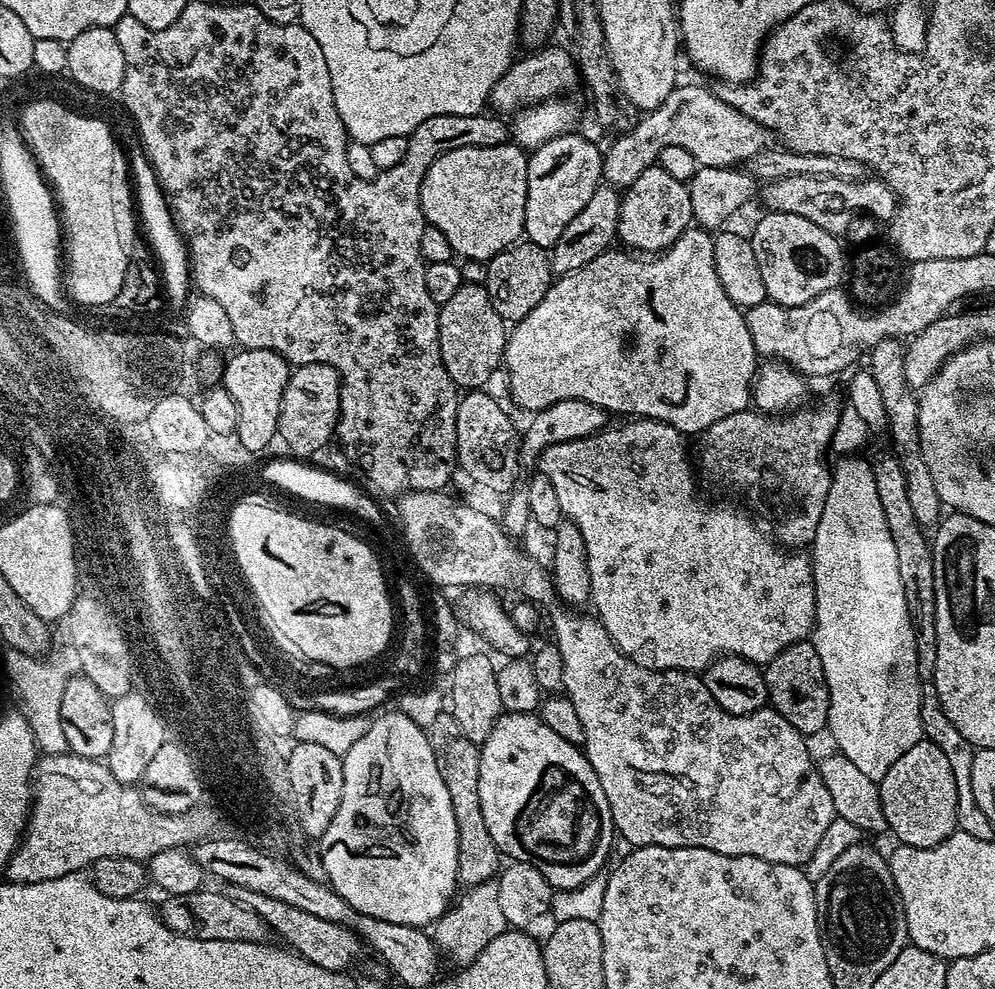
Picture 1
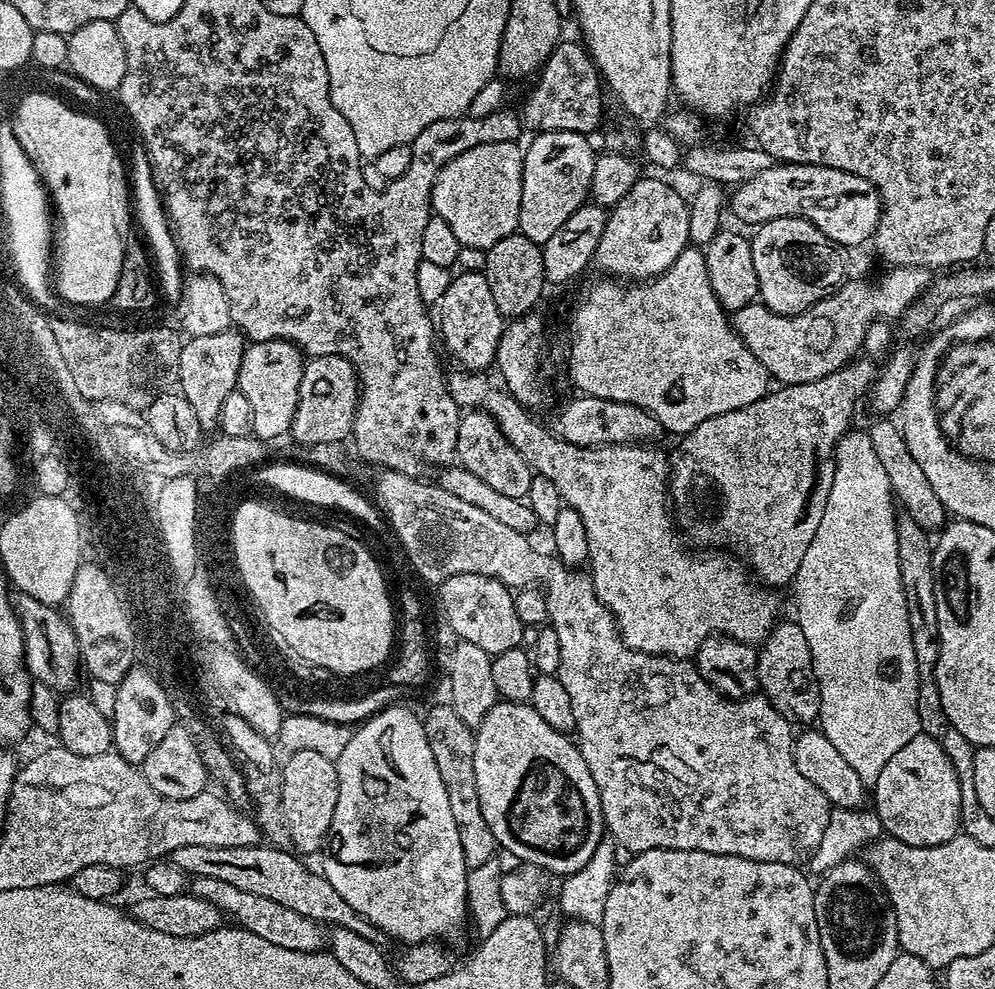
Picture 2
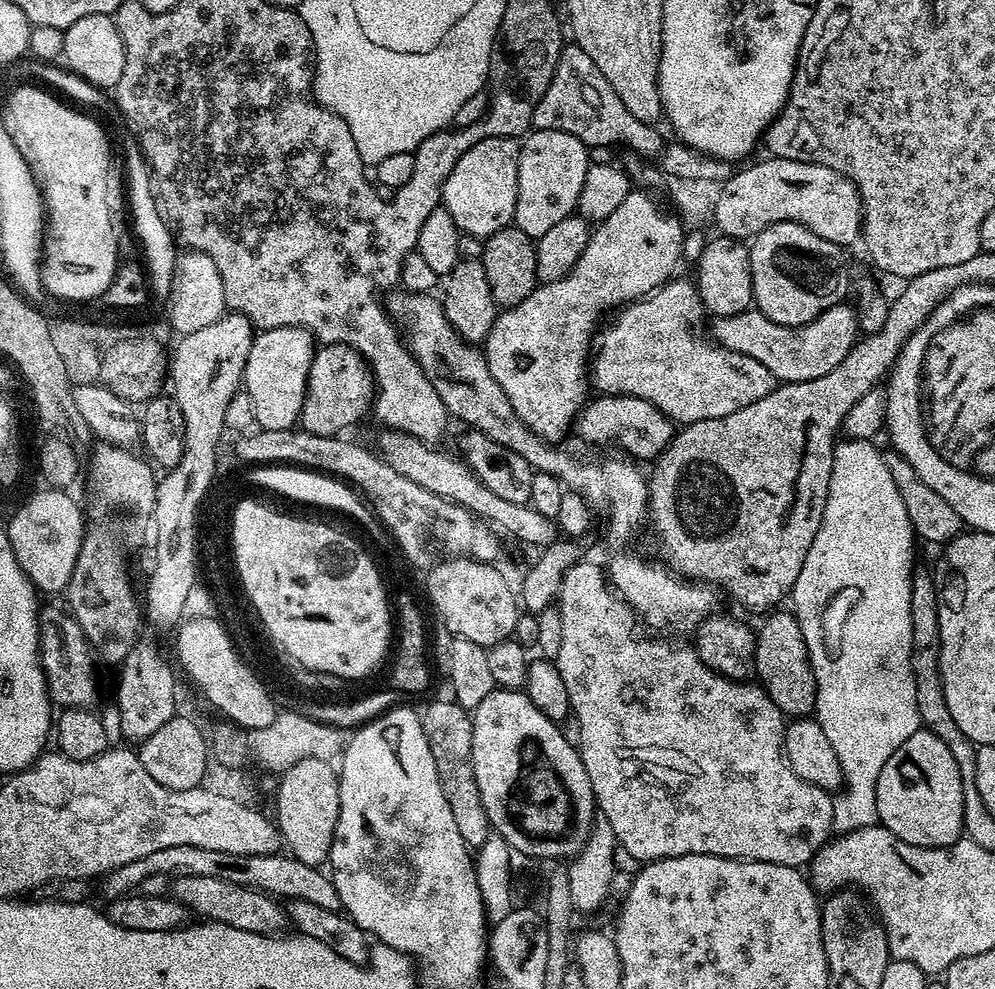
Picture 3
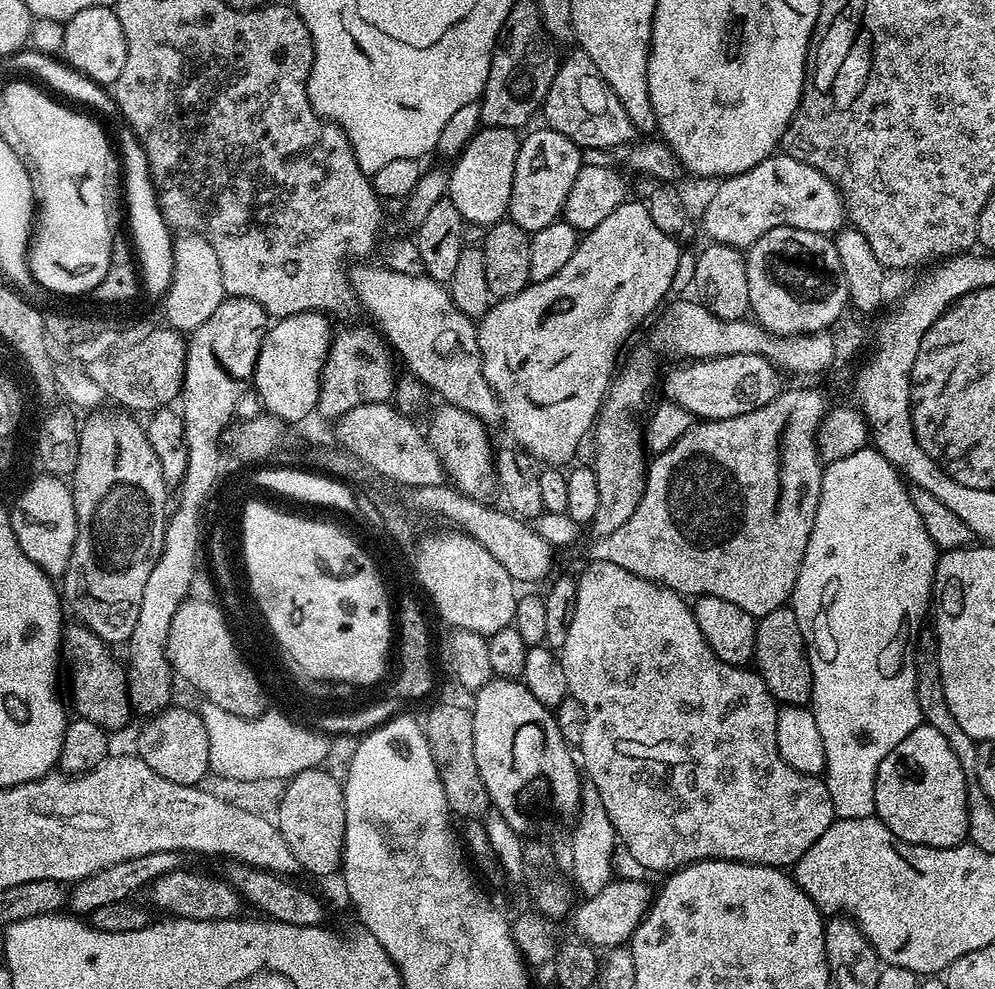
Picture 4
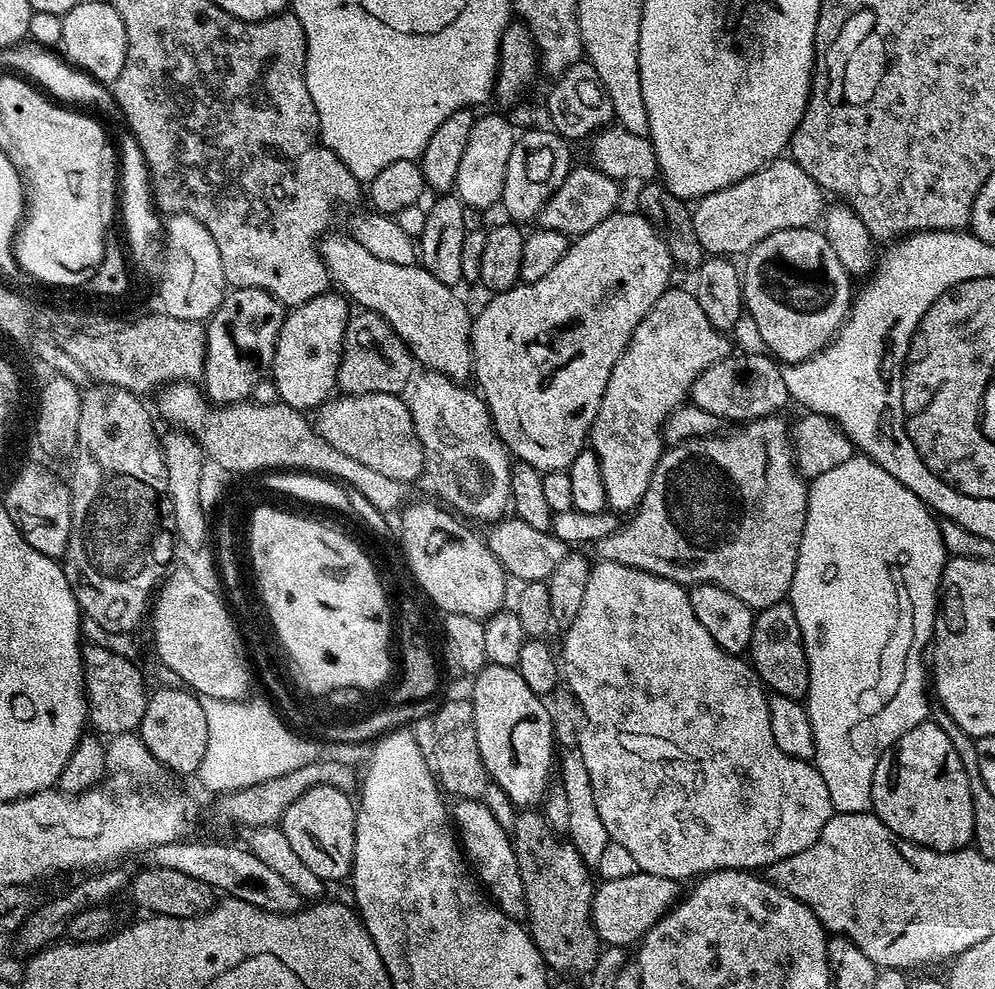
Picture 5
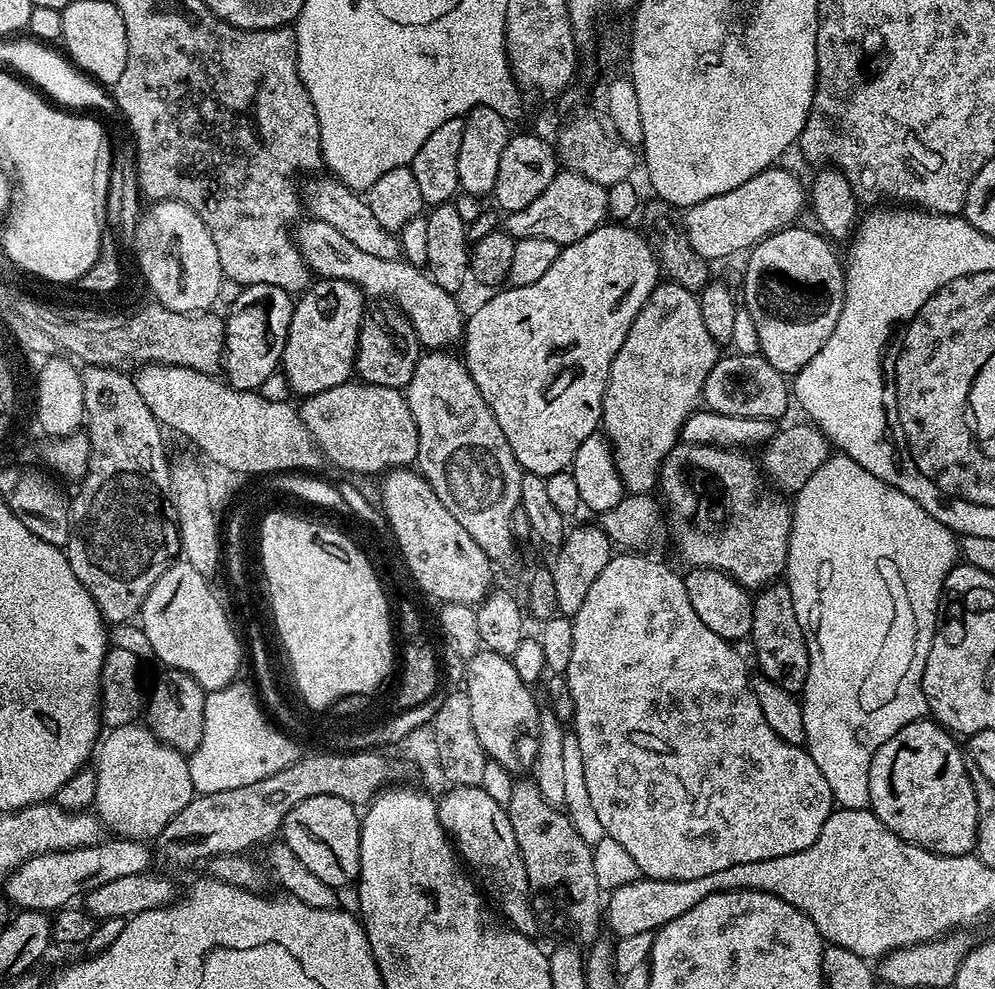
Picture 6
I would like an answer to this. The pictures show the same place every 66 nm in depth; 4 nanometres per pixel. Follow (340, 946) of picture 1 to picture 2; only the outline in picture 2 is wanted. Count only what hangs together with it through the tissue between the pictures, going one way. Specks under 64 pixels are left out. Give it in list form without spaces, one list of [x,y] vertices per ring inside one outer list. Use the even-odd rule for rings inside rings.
[[[195,878],[191,881],[190,891],[193,896],[206,898],[206,902],[218,906],[225,917],[228,916],[233,925],[244,928],[250,934],[258,934],[258,938],[271,942],[274,946],[286,946],[286,950],[302,950],[318,952],[322,948],[322,928],[306,914],[298,914],[298,910],[289,910],[270,898],[261,898],[258,894],[250,894],[219,878]]]

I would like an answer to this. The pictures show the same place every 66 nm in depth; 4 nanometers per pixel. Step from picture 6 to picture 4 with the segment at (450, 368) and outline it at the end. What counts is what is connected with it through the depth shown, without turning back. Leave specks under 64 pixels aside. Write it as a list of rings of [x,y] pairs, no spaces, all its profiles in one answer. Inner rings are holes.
[[[445,403],[438,406],[428,428],[426,424],[426,435],[428,444],[444,468],[445,477],[464,495],[474,500],[489,501],[489,497],[495,495],[497,486],[494,448],[490,446],[487,427],[460,407]]]

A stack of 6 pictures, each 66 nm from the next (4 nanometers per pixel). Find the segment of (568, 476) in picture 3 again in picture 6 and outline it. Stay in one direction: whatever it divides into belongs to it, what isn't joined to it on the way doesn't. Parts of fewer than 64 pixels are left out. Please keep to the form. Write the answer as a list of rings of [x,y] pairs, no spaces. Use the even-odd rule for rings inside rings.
[[[308,218],[297,223],[294,239],[302,258],[317,277],[325,280],[348,280],[357,284],[368,298],[393,296],[396,299],[393,300],[395,307],[412,323],[421,349],[448,350],[453,347],[451,344],[455,340],[457,343],[463,337],[466,316],[465,313],[460,313],[457,297],[442,290],[442,286],[438,286],[438,282],[434,282],[423,267],[416,267],[403,258],[373,258],[370,254],[365,254],[359,246],[353,246],[344,235],[338,234],[334,226],[326,226],[326,222],[321,220]]]

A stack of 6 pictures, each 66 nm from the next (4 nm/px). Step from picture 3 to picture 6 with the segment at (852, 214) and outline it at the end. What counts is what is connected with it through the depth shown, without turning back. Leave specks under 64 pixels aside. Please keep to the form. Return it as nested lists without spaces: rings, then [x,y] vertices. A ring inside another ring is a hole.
[[[781,166],[767,168],[750,182],[742,182],[734,190],[726,190],[726,194],[718,194],[714,198],[706,198],[706,202],[698,202],[683,213],[686,238],[690,238],[690,246],[702,254],[709,262],[724,260],[735,252],[747,253],[760,241],[797,223],[800,211],[806,208],[806,188],[792,172]]]

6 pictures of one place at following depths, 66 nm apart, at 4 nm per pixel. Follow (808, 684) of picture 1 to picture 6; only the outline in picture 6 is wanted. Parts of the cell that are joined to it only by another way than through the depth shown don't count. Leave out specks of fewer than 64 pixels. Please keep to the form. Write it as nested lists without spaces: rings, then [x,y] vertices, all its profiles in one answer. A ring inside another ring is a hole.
[[[773,582],[755,593],[752,602],[751,644],[764,678],[777,683],[782,690],[793,694],[803,693],[810,670],[808,639],[798,622],[798,614],[794,614],[794,598],[790,598],[787,583]]]

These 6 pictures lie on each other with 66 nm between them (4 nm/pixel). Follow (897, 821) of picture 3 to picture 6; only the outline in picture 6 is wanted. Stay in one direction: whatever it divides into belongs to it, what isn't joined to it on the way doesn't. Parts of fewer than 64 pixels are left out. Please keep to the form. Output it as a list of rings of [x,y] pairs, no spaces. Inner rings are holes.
[[[916,720],[910,726],[902,726],[894,738],[879,748],[870,762],[870,810],[890,831],[903,840],[917,844],[939,856],[967,856],[976,846],[978,806],[974,798],[974,786],[966,763],[965,753],[955,744],[953,733],[940,727],[935,720]]]

